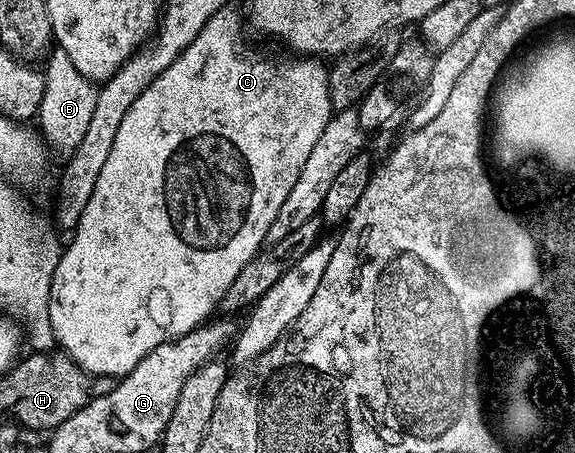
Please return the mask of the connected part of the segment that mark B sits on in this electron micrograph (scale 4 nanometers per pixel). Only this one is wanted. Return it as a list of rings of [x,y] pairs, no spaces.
[[[55,47],[47,55],[43,74],[45,76],[44,97],[37,112],[38,124],[45,141],[54,149],[58,148],[63,154],[74,151],[84,140],[85,131],[92,121],[98,95],[95,83],[90,82],[84,74],[76,69],[63,49]]]

